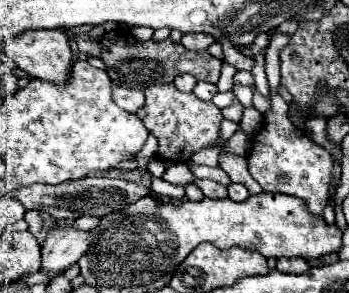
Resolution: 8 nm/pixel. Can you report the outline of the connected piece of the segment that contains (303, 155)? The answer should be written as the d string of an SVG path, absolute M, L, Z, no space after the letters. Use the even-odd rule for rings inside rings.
M271 93L271 111L265 117L263 129L253 137L253 147L247 157L249 171L263 191L275 191L299 197L307 203L311 213L323 215L323 207L327 205L333 159L327 149L313 143L309 137L305 137L301 129L297 129L289 121L287 109L289 107L285 99L277 93Z

